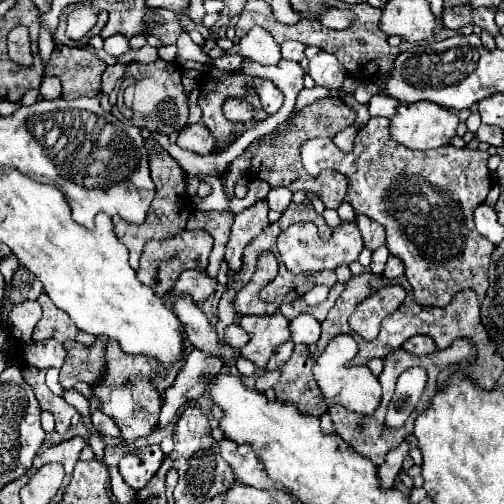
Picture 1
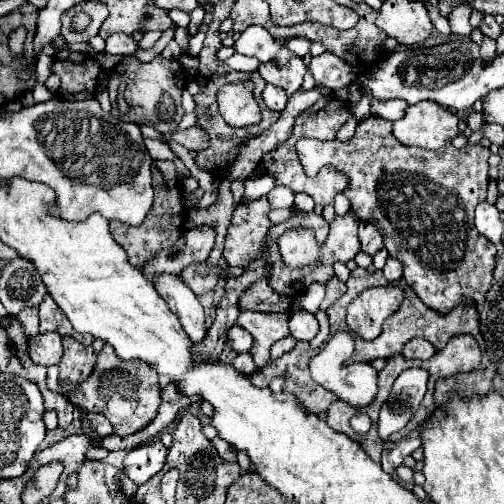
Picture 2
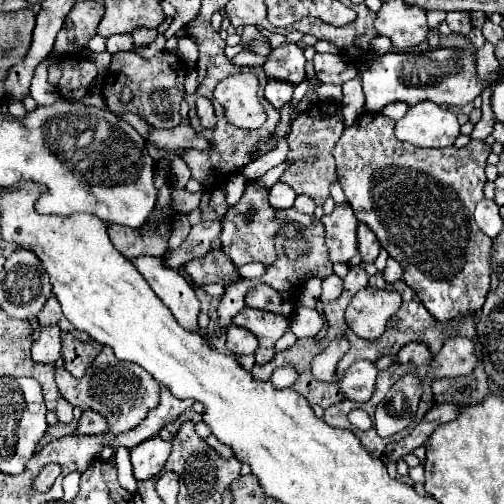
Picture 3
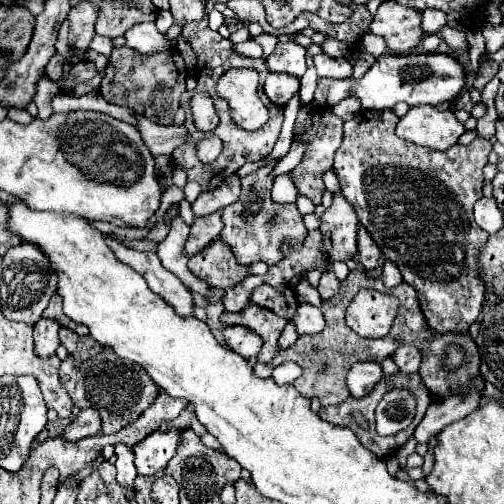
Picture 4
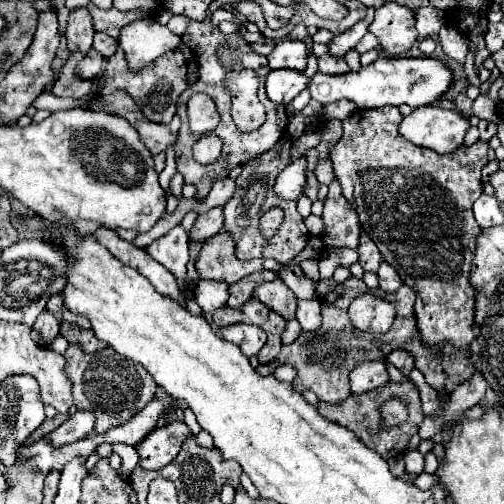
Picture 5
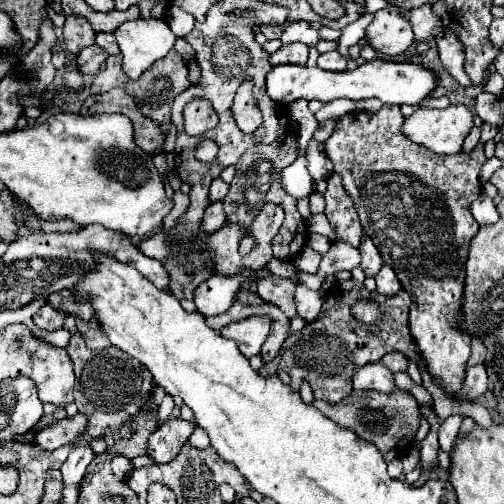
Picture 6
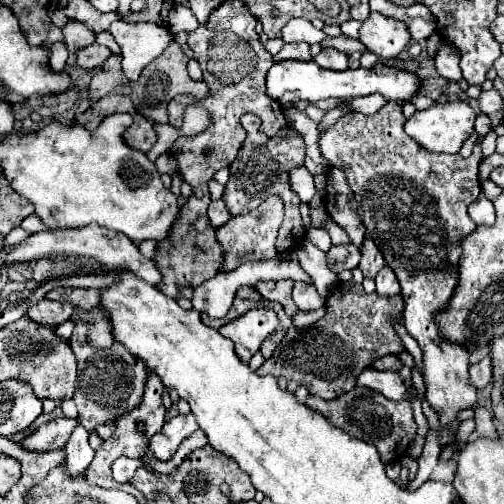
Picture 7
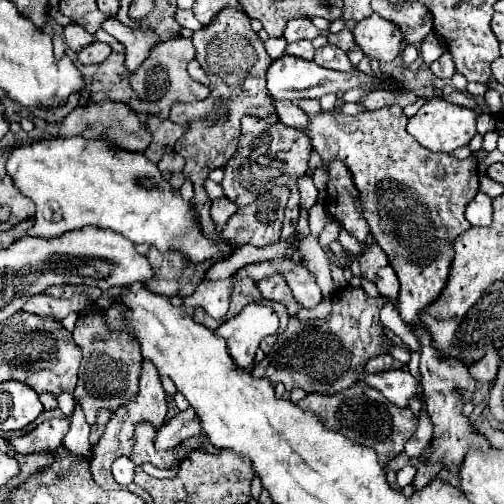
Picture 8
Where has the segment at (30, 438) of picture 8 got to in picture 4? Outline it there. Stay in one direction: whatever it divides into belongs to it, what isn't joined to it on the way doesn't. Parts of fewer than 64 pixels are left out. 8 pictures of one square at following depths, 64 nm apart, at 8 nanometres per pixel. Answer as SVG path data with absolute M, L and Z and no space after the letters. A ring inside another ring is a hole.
M86 408L86 410L80 410L80 414L74 418L74 422L70 422L64 428L64 432L58 436L66 442L76 442L86 436L94 436L98 432L100 432L100 414L92 408Z

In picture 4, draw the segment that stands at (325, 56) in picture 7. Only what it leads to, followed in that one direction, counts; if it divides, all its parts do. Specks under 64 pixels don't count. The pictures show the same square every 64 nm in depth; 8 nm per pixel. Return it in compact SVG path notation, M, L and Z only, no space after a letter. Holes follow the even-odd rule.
M328 54L314 56L314 66L322 78L348 78L352 76L352 64L346 58L330 58Z

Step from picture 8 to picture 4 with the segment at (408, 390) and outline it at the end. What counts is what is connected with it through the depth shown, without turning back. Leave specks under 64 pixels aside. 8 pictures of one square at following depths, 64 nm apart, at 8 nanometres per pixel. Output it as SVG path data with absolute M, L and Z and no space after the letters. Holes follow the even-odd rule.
M358 362L348 372L348 388L354 398L366 396L380 380L384 372L378 362Z

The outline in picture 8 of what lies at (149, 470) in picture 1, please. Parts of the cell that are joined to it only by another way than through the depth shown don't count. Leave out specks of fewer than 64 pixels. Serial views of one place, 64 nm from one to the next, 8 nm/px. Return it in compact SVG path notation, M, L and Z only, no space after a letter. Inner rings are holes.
M190 406L184 412L178 412L172 420L168 420L156 436L156 446L160 450L168 450L178 446L182 440L190 438L190 436L198 436L202 434L202 422L200 416L196 414L196 410Z

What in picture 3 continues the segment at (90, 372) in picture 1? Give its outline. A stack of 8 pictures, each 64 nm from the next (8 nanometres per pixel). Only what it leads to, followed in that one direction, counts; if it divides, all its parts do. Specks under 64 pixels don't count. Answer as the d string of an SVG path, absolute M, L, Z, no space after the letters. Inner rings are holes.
M62 332L62 354L64 354L64 366L70 370L72 376L80 378L88 364L98 356L102 346L94 340L82 342L74 338L70 332Z

